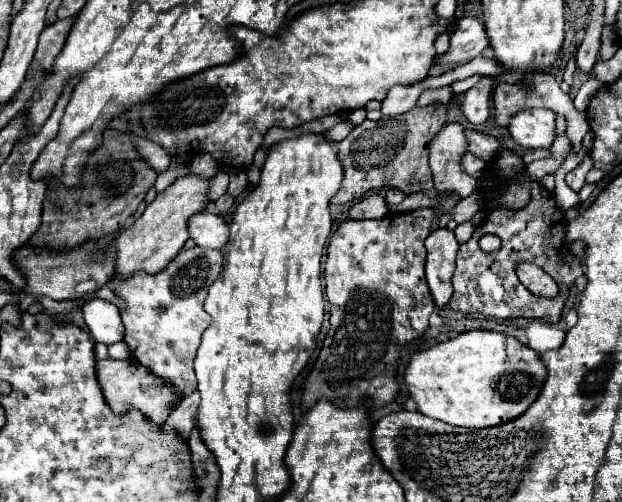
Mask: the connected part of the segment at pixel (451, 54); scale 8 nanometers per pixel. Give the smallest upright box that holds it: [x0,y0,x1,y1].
[433,18,487,66]

